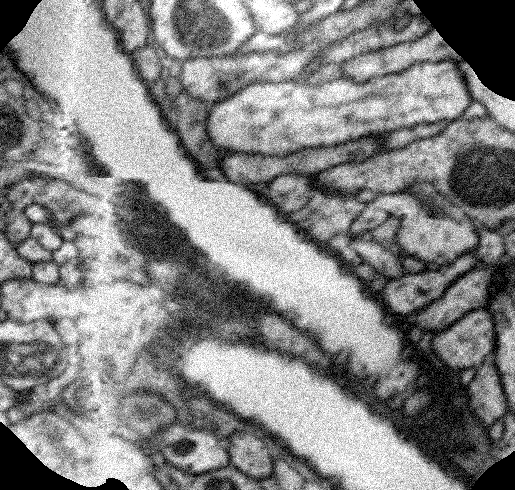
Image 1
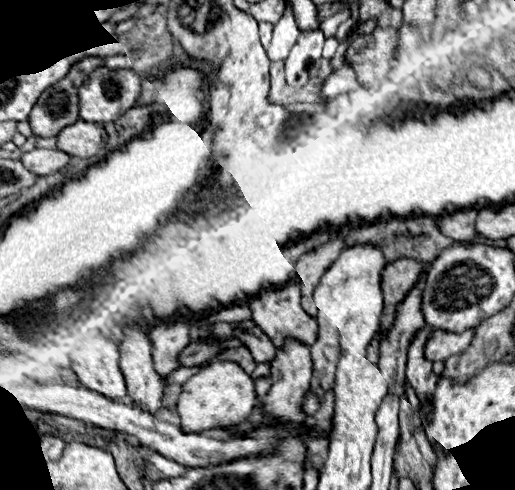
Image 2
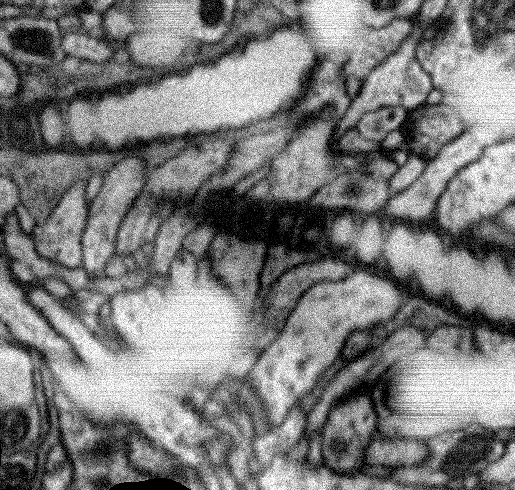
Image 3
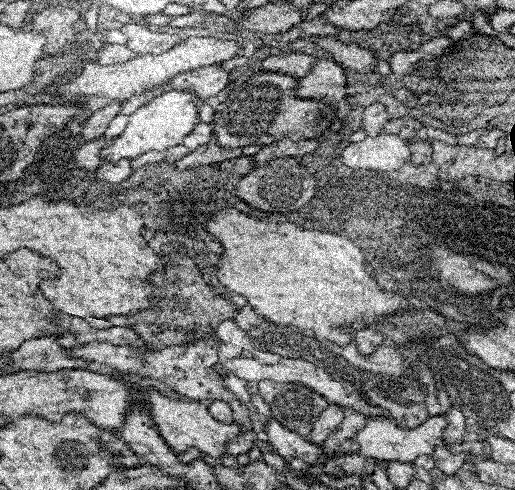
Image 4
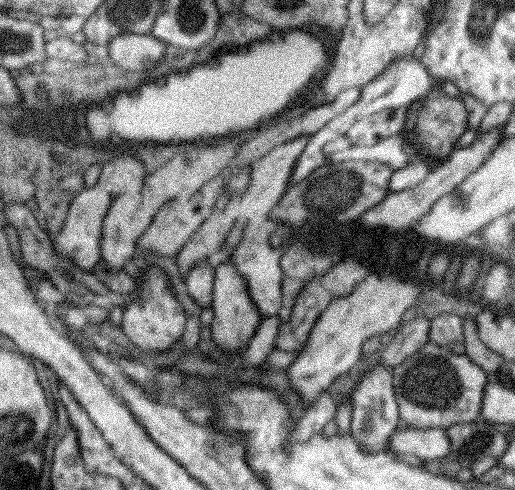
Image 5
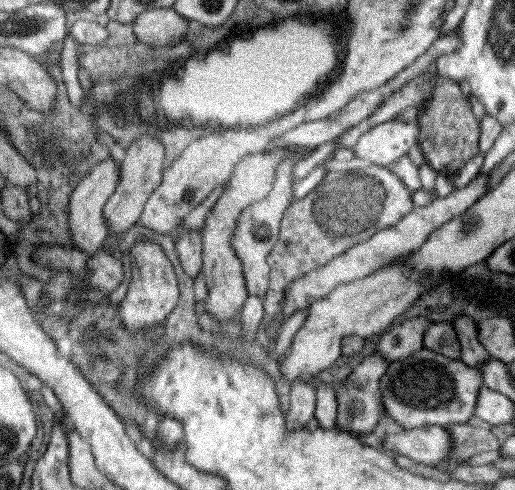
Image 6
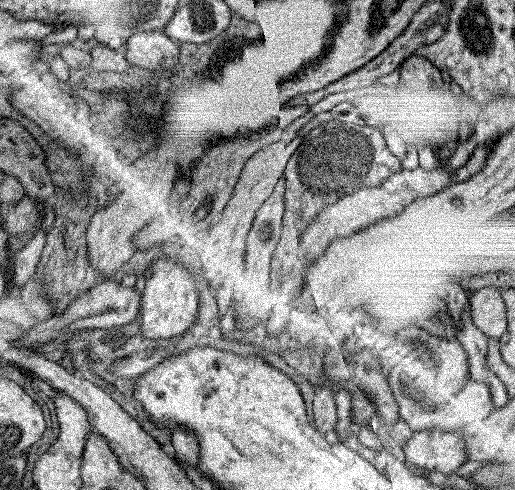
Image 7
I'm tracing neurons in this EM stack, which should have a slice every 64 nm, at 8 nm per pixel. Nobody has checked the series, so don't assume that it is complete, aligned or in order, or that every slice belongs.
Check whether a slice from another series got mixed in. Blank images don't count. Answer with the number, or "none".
4

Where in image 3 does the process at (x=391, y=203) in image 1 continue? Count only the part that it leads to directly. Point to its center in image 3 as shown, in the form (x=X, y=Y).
(x=142, y=320)

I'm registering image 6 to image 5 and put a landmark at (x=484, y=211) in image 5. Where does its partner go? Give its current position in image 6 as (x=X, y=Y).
(x=495, y=235)

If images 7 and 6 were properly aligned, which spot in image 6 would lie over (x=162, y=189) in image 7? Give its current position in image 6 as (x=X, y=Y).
(x=154, y=163)

